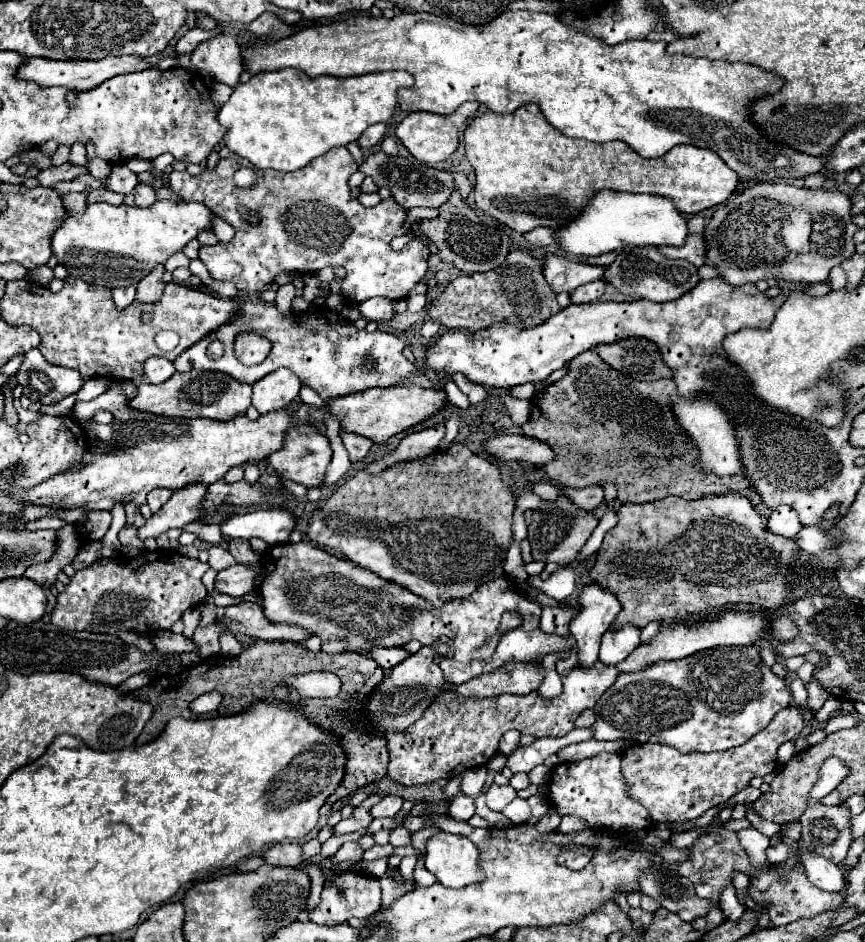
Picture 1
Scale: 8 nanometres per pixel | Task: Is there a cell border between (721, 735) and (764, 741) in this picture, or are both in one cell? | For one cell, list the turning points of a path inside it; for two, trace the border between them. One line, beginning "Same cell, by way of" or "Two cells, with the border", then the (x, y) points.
Two cells, with the border (687, 754), (695, 752), (724, 752), (725, 750), (741, 746), (751, 736), (767, 728), (771, 720), (774, 720), (775, 716), (786, 708)

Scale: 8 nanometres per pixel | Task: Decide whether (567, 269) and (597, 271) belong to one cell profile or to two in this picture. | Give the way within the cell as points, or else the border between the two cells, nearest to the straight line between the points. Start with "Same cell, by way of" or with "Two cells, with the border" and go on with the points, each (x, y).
Same cell, by way of (582, 270)

